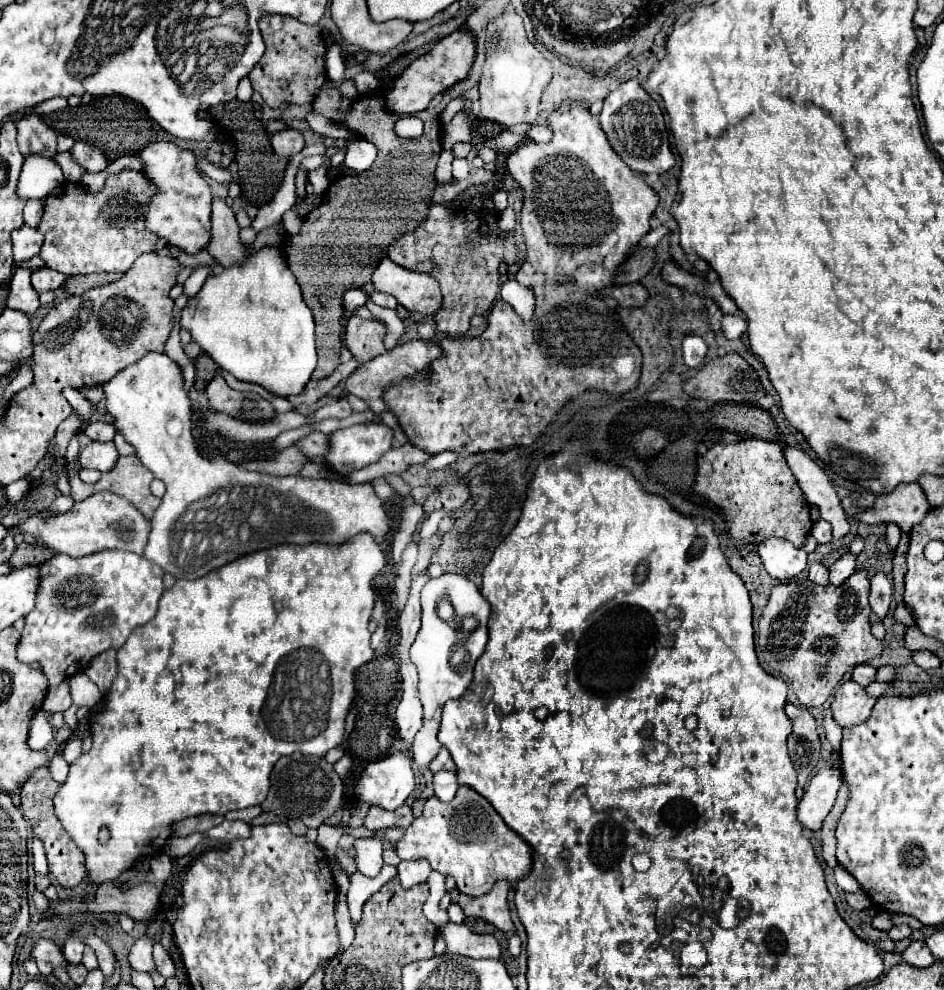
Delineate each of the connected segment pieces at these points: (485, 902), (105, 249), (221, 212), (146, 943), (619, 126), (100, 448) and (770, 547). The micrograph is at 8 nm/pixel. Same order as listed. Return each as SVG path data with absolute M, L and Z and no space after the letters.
M497 881L491 893L483 897L459 895L459 905L467 917L491 923L503 933L509 933L509 931L515 933L515 925L511 923L511 915L509 915L507 895L509 895L509 883Z
M137 171L109 175L99 193L87 191L81 183L65 183L61 191L45 199L41 217L45 263L65 275L127 271L139 255L167 247L165 239L145 227L147 201L153 195L155 187Z
M213 199L213 239L207 251L223 267L243 263L247 257L247 251L239 241L239 225L235 221L235 213L227 207L225 199Z
M147 936L139 938L132 946L128 956L131 967L139 972L155 971L156 965L152 952L153 941Z
M629 79L627 83L619 85L605 97L603 111L601 111L601 129L605 131L613 151L633 169L639 173L665 173L675 165L675 155L669 147L669 133L665 125L665 117L661 107L643 87Z
M93 441L85 449L81 449L79 465L105 473L105 471L109 471L115 465L117 459L119 459L119 453L115 451L115 445L111 441L109 443Z
M775 537L759 545L759 557L763 561L765 571L781 583L795 579L807 567L807 553L803 549L797 549L789 541Z

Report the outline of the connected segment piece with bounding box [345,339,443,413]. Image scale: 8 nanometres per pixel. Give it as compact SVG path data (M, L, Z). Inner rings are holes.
M415 339L403 345L397 345L393 351L385 351L383 355L367 361L365 365L361 365L359 369L355 369L349 379L345 381L347 391L357 395L359 399L363 399L375 413L383 413L387 411L385 403L383 403L383 391L385 387L389 387L391 383L407 377L407 375L415 375L419 371L423 371L429 363L433 363L435 359L443 357L443 349L439 347L437 341L423 341L423 339Z

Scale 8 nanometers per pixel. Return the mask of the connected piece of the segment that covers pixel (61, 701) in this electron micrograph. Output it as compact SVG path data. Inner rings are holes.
M63 681L63 685L59 685L55 691L49 689L45 705L41 707L47 713L59 713L59 711L67 711L71 707L71 693L69 693L69 685Z

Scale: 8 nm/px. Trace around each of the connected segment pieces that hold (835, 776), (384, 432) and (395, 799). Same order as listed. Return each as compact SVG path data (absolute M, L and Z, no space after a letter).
M823 767L817 771L817 775L811 779L803 799L799 801L797 815L803 827L811 831L819 831L823 825L823 819L831 811L837 789L841 785L841 771L835 767Z
M385 423L353 425L331 435L327 463L335 473L347 475L381 459L391 449L393 429Z
M393 753L365 767L357 781L357 799L381 809L401 807L415 789L413 759L409 753Z

